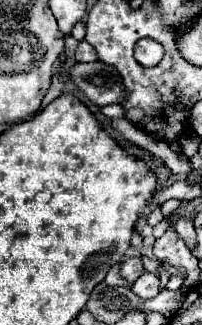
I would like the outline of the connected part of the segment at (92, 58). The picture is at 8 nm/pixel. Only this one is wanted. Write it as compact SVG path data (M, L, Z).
M82 40L76 48L76 62L96 62L96 60L98 60L96 50L88 42Z

